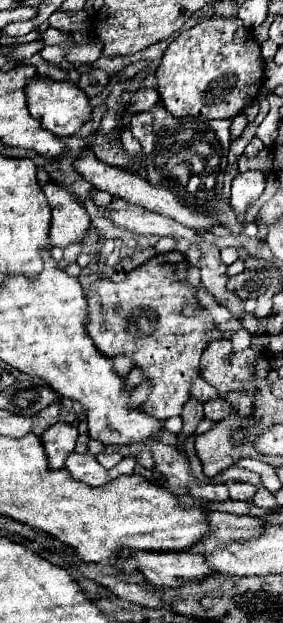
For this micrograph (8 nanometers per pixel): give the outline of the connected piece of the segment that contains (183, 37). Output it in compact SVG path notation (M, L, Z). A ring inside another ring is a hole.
M213 17L179 33L163 53L155 79L161 103L173 117L233 119L261 93L263 71L259 43L243 21L239 17Z

